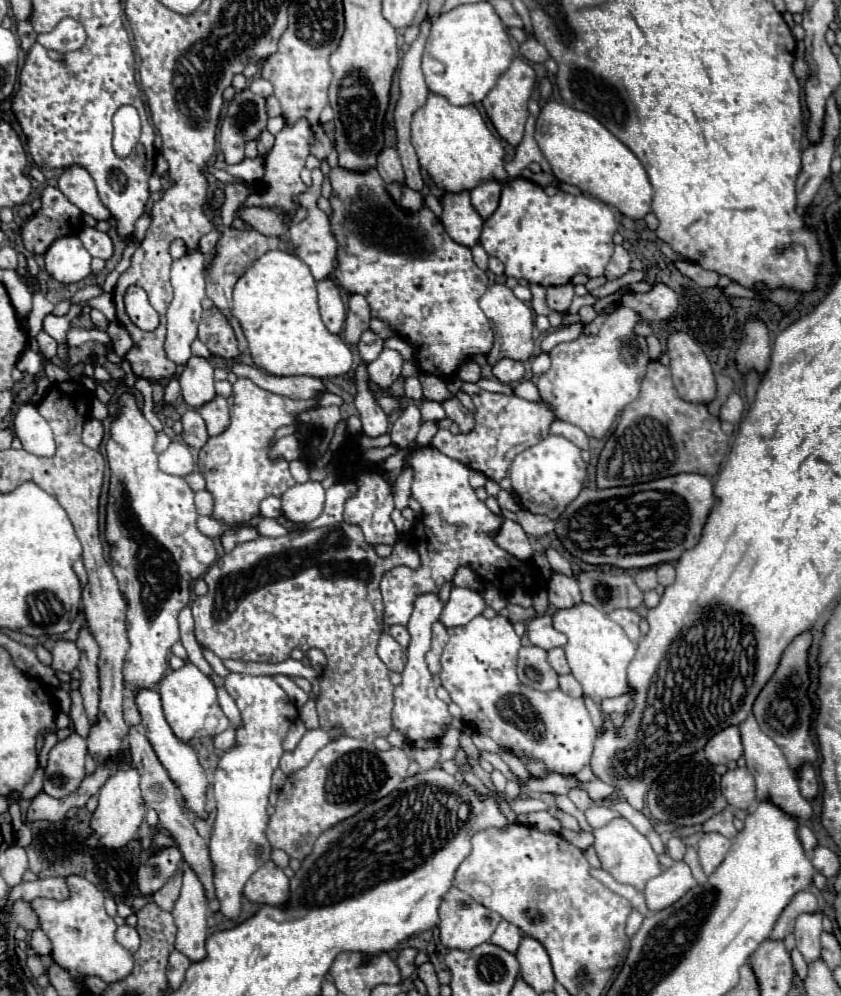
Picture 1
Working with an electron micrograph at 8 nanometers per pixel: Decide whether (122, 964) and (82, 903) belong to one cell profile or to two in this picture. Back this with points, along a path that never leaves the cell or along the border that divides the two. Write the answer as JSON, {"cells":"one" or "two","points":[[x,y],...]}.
{"cells":"one","points":[[100,932]]}

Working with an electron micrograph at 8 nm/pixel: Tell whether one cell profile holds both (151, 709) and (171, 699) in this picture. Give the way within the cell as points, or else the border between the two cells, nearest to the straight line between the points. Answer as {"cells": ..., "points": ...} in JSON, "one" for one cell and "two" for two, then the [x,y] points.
{"cells":"two","points":[[156,688],[160,693],[162,708],[173,733],[180,740],[194,742]]}

